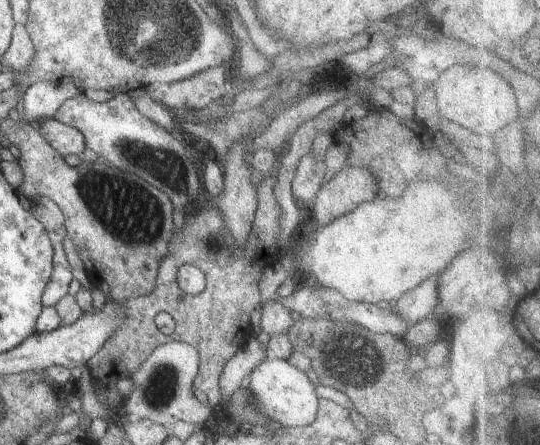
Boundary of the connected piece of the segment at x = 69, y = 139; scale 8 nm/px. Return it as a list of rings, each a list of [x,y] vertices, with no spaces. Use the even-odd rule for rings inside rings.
[[[54,117],[39,121],[39,125],[40,134],[59,155],[83,155],[86,145],[84,135],[80,131]]]

